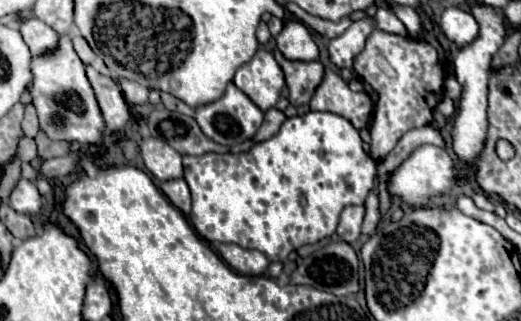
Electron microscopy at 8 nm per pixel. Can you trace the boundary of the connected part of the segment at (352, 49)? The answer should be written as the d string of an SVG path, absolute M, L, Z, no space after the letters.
M362 18L358 22L352 22L352 26L338 38L328 42L328 52L330 60L338 68L352 68L352 58L364 50L364 44L368 36L374 30L374 18Z

